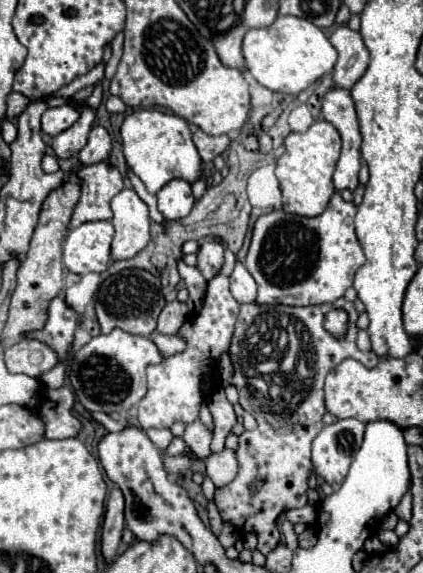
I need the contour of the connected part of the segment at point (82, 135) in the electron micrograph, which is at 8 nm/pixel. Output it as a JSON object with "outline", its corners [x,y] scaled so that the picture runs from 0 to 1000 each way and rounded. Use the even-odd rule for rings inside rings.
{"outline":[[[196,190],[191,204],[163,225],[154,225],[139,236],[130,236],[125,253],[121,253],[130,271],[149,274],[149,277],[182,271],[187,260],[196,260],[196,253],[206,250],[220,208],[225,208],[225,194],[220,190]]]}

